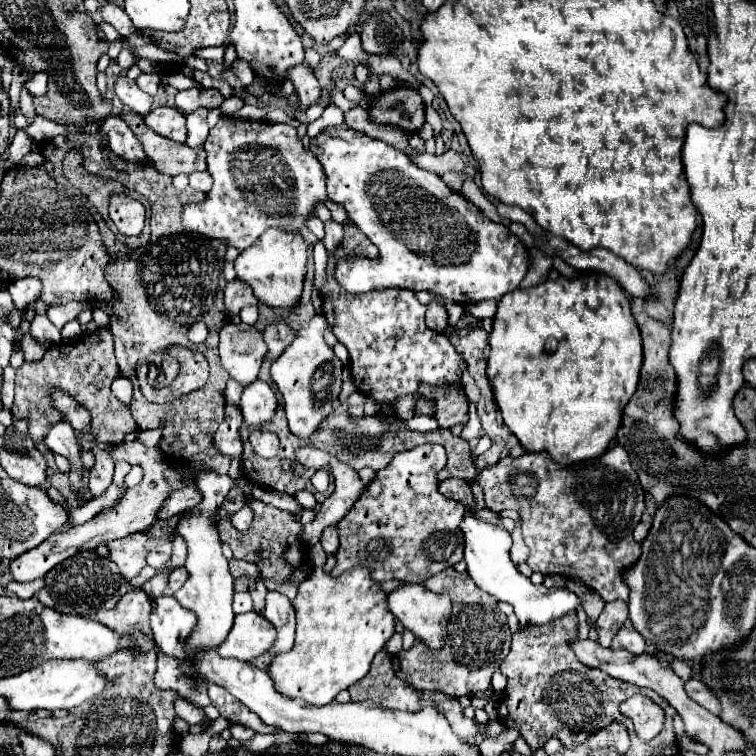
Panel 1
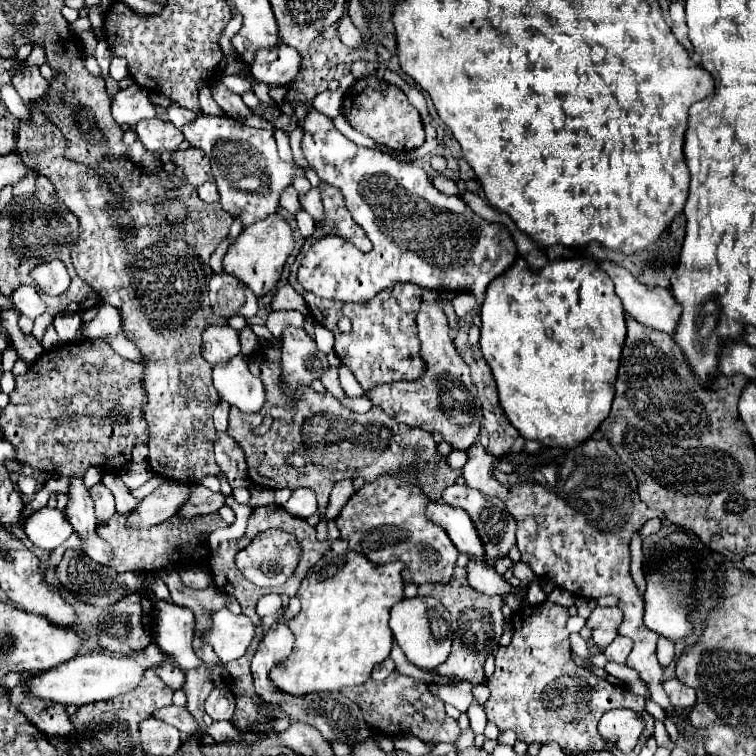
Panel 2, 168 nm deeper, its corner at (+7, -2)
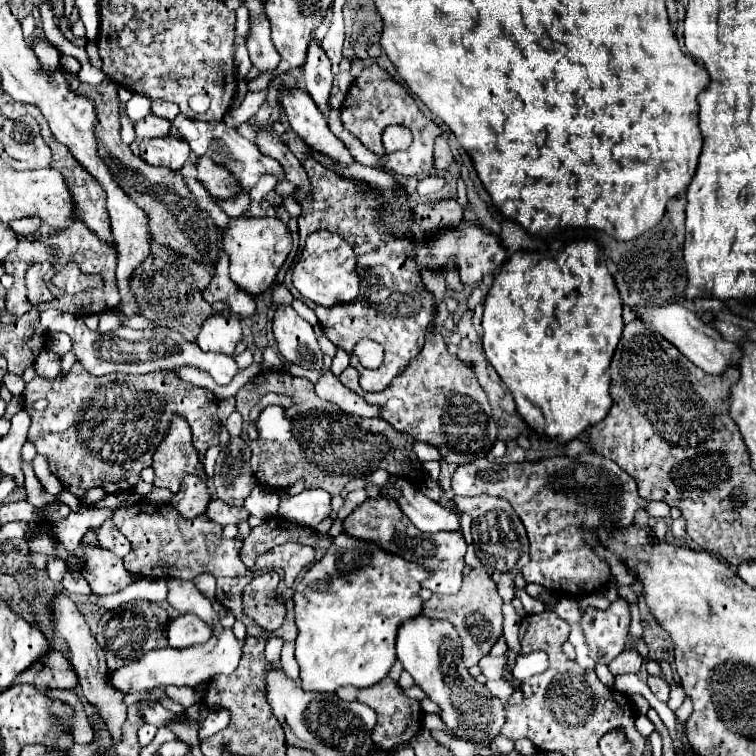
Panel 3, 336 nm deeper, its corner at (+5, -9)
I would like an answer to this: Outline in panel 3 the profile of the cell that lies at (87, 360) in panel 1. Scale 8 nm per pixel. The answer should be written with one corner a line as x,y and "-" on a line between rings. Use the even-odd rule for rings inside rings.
75,363
67,375
55,379
37,375
27,383
23,403
31,415
27,441
49,461
51,473
75,497
81,497
91,487
103,487
107,493
131,491
141,479
141,469
151,465
151,455
175,413
187,419
199,455
205,455
211,445
219,443
219,435
211,429
211,421
217,415
215,395
167,371
93,377
-
37,399
49,401
45,411
29,409
29,401

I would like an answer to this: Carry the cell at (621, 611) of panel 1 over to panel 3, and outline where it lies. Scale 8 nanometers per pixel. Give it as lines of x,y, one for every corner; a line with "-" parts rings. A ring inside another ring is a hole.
619,597
609,609
587,609
581,617
581,627
595,663
609,663
625,647
625,633
629,631
629,605

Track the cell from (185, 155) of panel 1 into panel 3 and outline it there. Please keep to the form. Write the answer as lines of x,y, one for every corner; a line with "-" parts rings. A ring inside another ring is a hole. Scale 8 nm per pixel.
199,157
195,167
197,179
213,197
227,199
237,195
237,185
233,185
233,177
229,177
229,173
225,173
225,169
221,169
221,165
213,163
209,157

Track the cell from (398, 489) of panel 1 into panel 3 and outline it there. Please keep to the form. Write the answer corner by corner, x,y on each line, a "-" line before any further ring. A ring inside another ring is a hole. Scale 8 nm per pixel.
367,499
357,505
351,515
343,521
343,531
349,537
375,543
379,549
399,555
405,561
415,561
429,571
429,579
423,581
423,587
433,593
455,595
461,589
461,571
465,567
465,539
461,533
421,533
401,511
397,501
385,499

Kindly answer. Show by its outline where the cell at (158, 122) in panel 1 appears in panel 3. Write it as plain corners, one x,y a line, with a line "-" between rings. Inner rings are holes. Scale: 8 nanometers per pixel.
167,135
167,137
153,137
153,139
143,139
139,143
141,149
141,159
145,159
151,165
163,165
173,171
179,171
185,161
191,157
191,149
185,143
185,139

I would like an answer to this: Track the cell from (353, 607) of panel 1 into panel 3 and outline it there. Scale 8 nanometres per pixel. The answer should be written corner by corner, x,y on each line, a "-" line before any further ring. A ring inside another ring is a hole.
345,533
337,535
325,557
307,571
293,595
295,623
299,629
295,659
301,671
301,689
335,693
339,687
351,685
363,689
381,681
397,659
395,635
399,623
421,613
423,601
419,597
419,589
425,577
427,571
421,569
421,565
413,565
409,561
405,563
401,557
381,553
381,549
373,549
367,541
357,541

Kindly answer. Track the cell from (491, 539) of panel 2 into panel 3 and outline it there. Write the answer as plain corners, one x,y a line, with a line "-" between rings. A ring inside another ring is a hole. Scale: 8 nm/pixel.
489,495
453,497
453,503
461,513
471,515
471,519
473,519
471,521
471,535
473,535
475,553
477,553
481,565
491,575
491,579
499,585
499,595
503,597
503,635
508,647
512,648
516,656
519,657
521,646
518,632
521,618
512,605
513,579
529,563
529,541
527,541
527,535
525,535
525,527
521,525
519,517
513,513
513,507
501,497
489,497

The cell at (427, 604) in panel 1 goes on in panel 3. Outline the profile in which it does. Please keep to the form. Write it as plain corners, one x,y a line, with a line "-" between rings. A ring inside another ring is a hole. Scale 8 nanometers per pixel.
425,615
403,621
397,629
397,659
405,671
415,679
431,701
441,709
441,719
447,727
457,731
457,737
475,743
491,743
505,723
503,703
493,699
483,683
477,683
465,665
461,665
461,643
455,627
445,619
429,619

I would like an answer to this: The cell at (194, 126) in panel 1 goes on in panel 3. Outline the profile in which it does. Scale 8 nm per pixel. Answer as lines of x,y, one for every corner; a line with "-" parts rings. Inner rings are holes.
151,101
151,113
157,117
165,117
167,121
173,121
173,117
177,117
179,113
179,107
167,101

